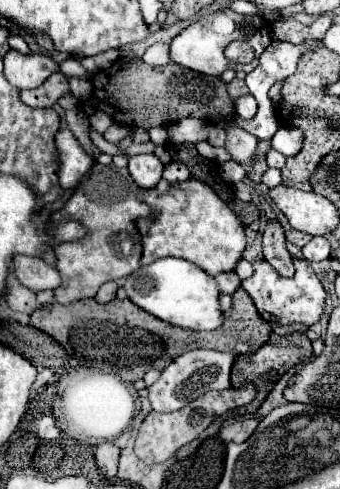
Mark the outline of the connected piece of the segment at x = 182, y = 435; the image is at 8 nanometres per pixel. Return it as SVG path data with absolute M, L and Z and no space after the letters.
M246 386L246 388L240 388L240 390L228 388L228 390L220 390L220 392L212 390L212 392L206 392L202 398L192 400L190 404L186 404L178 412L168 412L168 414L166 412L150 412L140 426L140 432L138 432L138 438L136 438L136 444L134 444L134 452L144 464L166 462L168 458L172 458L176 454L178 448L192 442L202 430L206 430L216 416L220 416L220 414L224 414L232 408L238 408L238 406L252 402L254 396L256 396L254 386Z

